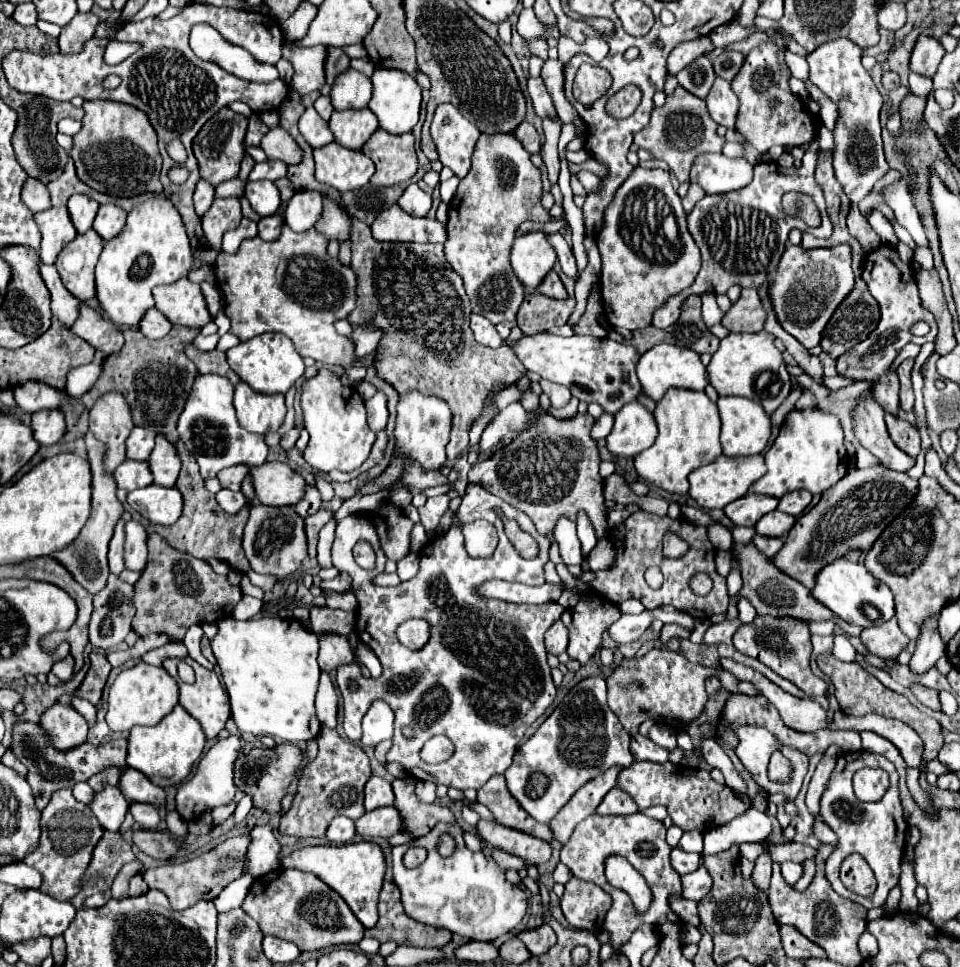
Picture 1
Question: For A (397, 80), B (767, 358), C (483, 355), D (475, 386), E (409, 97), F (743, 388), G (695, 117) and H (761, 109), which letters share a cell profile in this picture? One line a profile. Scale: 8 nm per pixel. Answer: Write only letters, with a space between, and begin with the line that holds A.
A E
B F
C D
G
H

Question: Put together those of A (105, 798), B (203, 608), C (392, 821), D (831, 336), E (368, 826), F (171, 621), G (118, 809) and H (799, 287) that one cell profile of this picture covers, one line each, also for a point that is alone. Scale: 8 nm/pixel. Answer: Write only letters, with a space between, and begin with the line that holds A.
A G
B F
C E
D
H

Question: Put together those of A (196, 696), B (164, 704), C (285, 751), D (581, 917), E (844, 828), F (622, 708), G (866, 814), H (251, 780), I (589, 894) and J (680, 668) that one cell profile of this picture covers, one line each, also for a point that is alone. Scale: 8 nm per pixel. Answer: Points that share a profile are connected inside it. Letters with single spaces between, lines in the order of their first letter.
A
B
C H
D I
E G
F J

